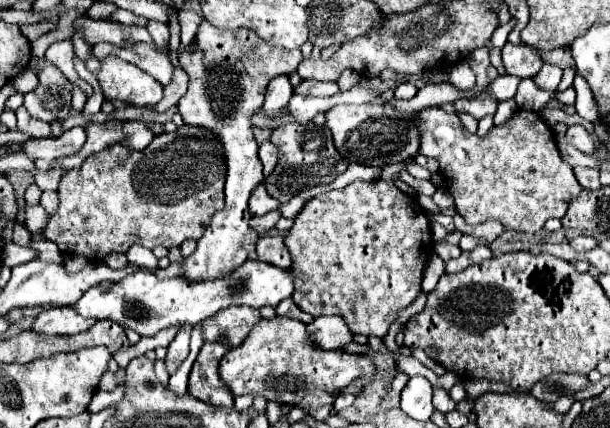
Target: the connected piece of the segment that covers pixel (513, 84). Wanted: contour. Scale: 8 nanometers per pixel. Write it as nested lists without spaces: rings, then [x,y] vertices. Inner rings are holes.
[[[500,75],[496,81],[490,83],[490,87],[488,87],[486,91],[494,93],[494,97],[496,97],[498,101],[506,101],[506,99],[512,99],[512,97],[516,95],[518,83],[520,83],[518,77],[512,77],[512,75]]]

